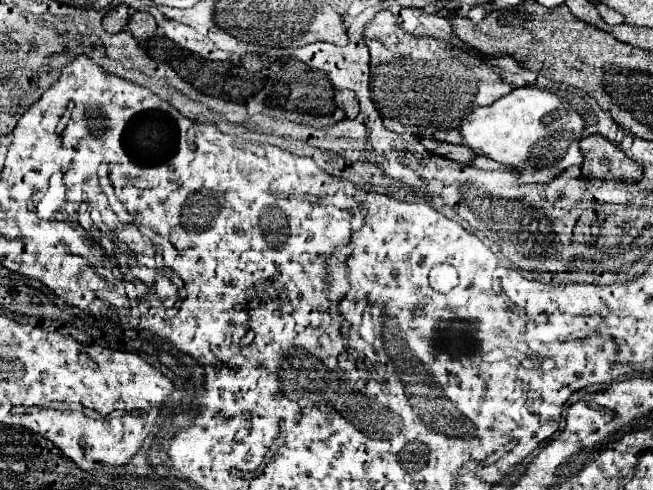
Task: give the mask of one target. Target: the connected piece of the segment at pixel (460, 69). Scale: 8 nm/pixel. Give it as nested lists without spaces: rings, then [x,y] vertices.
[[[381,11],[365,29],[365,41],[367,41],[367,47],[371,51],[371,99],[383,119],[383,125],[389,129],[389,131],[395,131],[395,133],[411,133],[415,137],[431,137],[435,131],[441,131],[441,129],[457,129],[459,127],[459,121],[473,109],[473,107],[481,107],[481,105],[491,105],[495,99],[499,99],[501,95],[507,95],[513,87],[505,81],[499,79],[497,71],[493,67],[489,67],[483,59],[479,59],[477,51],[475,49],[469,49],[469,47],[451,47],[447,41],[439,41],[439,39],[429,39],[429,37],[415,37],[415,35],[409,35],[405,31],[401,31],[397,27],[395,21],[389,19],[389,11]]]

